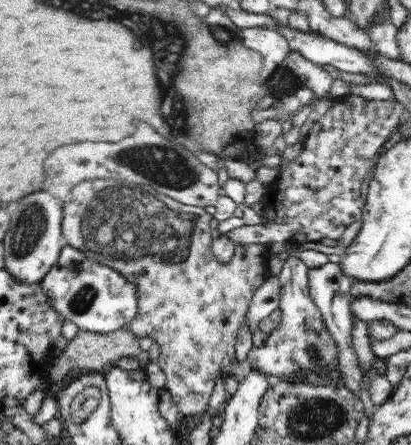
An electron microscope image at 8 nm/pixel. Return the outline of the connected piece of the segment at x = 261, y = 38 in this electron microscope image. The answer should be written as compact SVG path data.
M251 26L239 29L236 34L247 47L263 56L262 79L283 64L287 54L292 51L289 39L277 26Z

